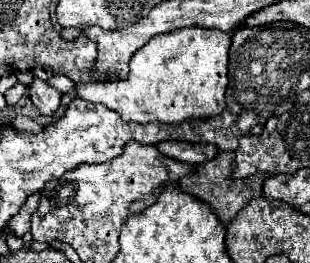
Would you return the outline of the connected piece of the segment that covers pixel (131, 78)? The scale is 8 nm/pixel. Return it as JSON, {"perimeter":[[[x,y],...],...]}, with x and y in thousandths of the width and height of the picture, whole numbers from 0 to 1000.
{"perimeter":[[[587,106],[542,137],[490,144],[419,228],[419,281],[387,319],[258,319],[245,350],[265,380],[335,395],[387,433],[400,464],[587,471],[600,456],[665,456],[723,418],[735,327],[742,137],[710,114]]]}

